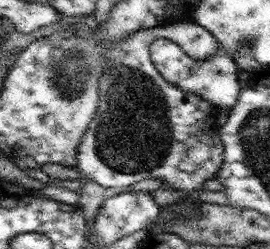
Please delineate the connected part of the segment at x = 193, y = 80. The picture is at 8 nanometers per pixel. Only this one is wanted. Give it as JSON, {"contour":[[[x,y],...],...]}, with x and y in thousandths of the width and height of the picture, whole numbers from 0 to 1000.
{"contour":[[[593,153],[556,181],[556,233],[626,333],[748,390],[807,458],[844,450],[878,414],[893,373],[878,265],[819,177],[789,229],[744,245],[700,229],[644,165]]]}

